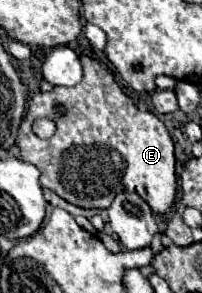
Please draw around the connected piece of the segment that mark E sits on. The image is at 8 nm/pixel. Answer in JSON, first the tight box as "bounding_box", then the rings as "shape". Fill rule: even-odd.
{"bounding_box":[18,54,176,214],"shape":[[[82,54],[84,78],[76,86],[54,86],[50,92],[38,92],[28,102],[28,112],[20,124],[18,132],[18,148],[20,158],[32,162],[40,172],[40,184],[44,188],[54,190],[58,196],[68,200],[70,204],[82,208],[108,208],[114,196],[120,190],[138,192],[154,212],[164,214],[170,210],[176,198],[176,158],[174,158],[174,142],[166,124],[148,110],[138,110],[130,96],[124,94],[114,74],[100,64],[98,60]],[[64,104],[68,108],[66,116],[58,116],[54,106]],[[36,118],[52,118],[56,120],[56,132],[52,138],[42,140],[32,132],[32,122]]]}

